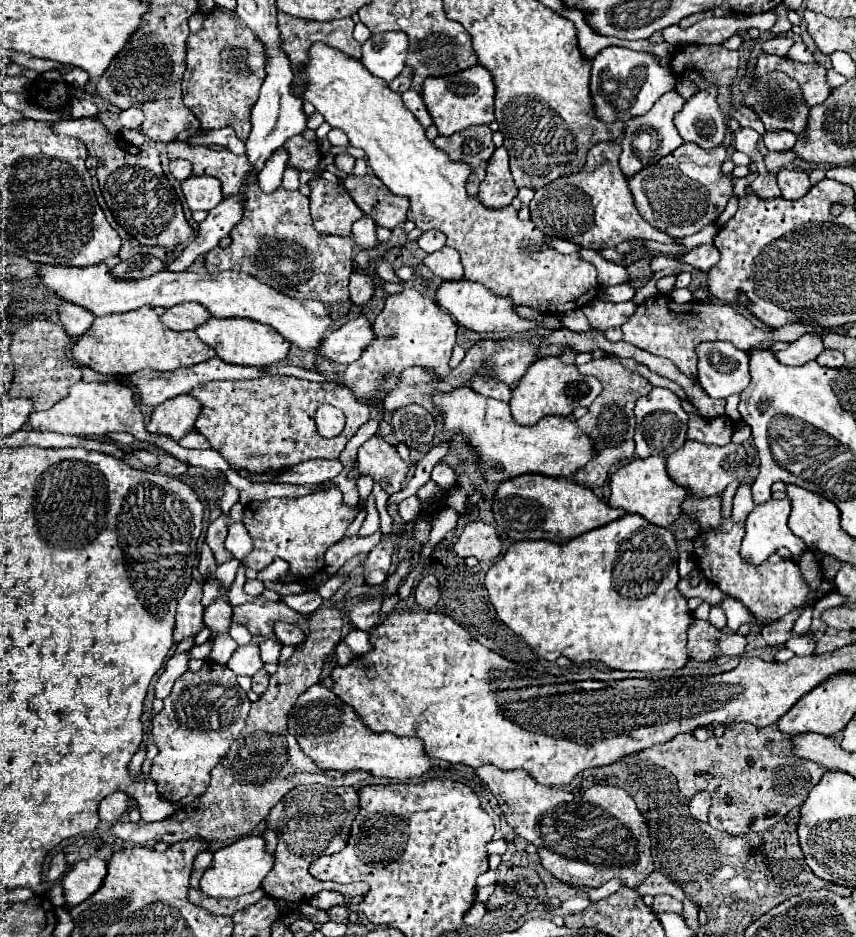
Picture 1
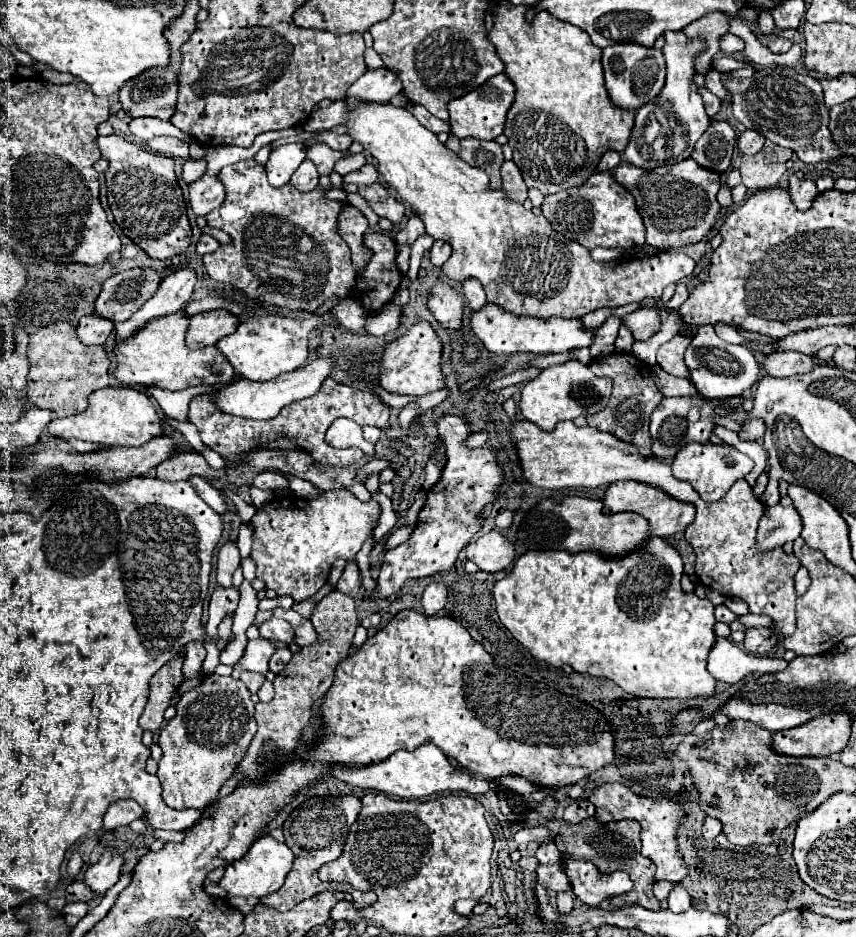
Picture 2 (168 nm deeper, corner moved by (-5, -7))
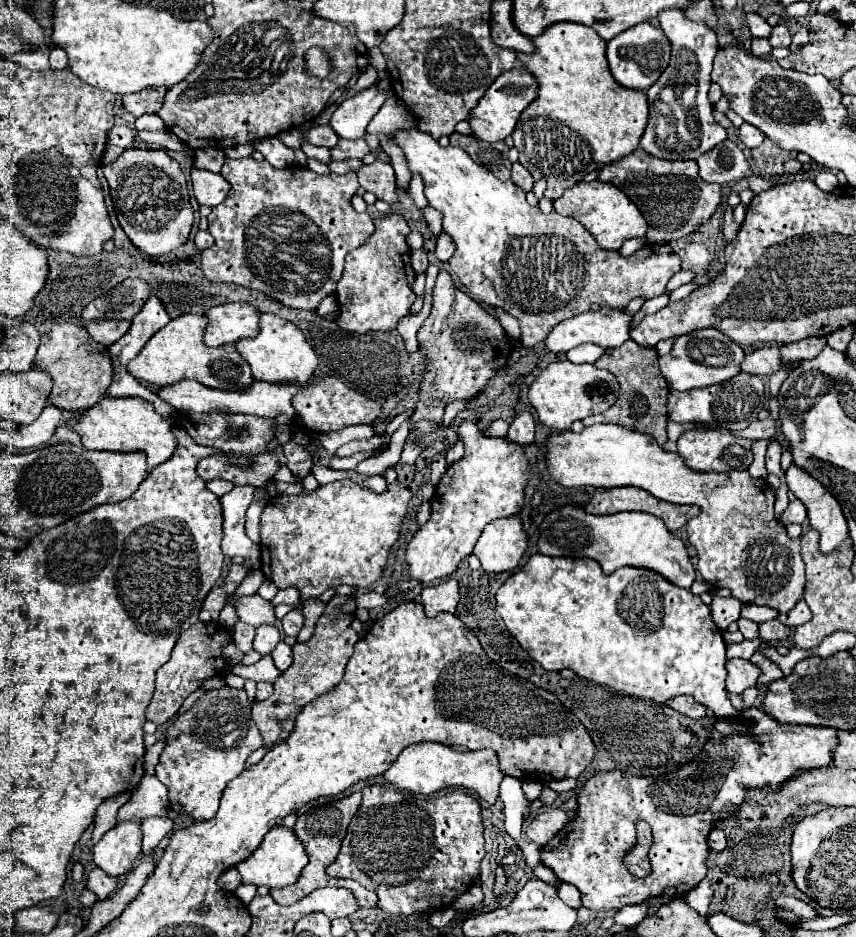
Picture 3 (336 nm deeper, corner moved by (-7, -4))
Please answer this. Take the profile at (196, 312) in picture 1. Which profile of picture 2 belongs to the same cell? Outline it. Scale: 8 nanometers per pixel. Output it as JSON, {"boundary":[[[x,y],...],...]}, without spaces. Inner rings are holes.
{"boundary":[[[211,310],[195,314],[191,316],[191,326],[187,330],[187,346],[195,350],[215,346],[223,336],[233,334],[237,326],[239,318],[229,310]]]}

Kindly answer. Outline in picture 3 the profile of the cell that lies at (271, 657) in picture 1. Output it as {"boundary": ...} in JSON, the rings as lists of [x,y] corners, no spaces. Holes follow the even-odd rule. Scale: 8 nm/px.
{"boundary":[[[281,641],[281,643],[273,649],[271,657],[273,657],[273,661],[275,661],[275,667],[277,667],[279,671],[285,671],[285,669],[291,665],[291,661],[293,661],[291,645],[287,645],[285,641]]]}

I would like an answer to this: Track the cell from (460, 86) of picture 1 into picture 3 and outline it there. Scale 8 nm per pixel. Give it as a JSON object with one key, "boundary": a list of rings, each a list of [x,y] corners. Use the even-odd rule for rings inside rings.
{"boundary":[[[515,67],[511,71],[501,73],[501,77],[497,77],[493,85],[485,91],[485,95],[481,97],[481,103],[477,103],[477,107],[473,107],[473,111],[469,113],[467,121],[471,125],[473,135],[487,143],[505,139],[507,135],[513,133],[519,115],[535,97],[537,97],[537,83],[529,71],[525,71],[523,67]]]}

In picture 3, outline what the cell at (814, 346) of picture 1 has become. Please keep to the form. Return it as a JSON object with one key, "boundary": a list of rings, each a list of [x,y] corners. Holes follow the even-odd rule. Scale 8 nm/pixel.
{"boundary":[[[761,347],[745,355],[741,369],[745,373],[753,373],[759,377],[771,377],[781,369],[781,355],[779,347]]]}

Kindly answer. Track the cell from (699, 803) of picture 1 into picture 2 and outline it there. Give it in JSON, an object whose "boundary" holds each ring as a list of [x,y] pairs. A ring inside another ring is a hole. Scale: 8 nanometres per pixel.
{"boundary":[[[707,818],[705,824],[703,824],[703,836],[705,836],[707,840],[713,840],[713,838],[719,836],[719,834],[721,834],[721,824],[719,824],[719,820]]]}

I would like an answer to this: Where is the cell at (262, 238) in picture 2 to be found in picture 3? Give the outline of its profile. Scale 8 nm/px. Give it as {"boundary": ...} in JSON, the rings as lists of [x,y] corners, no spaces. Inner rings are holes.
{"boundary":[[[245,157],[225,159],[221,175],[229,181],[231,191],[227,199],[213,207],[207,217],[209,233],[215,237],[215,245],[201,253],[203,275],[215,283],[235,283],[245,289],[261,291],[271,299],[281,301],[285,307],[315,311],[321,299],[335,293],[347,251],[363,245],[365,239],[369,239],[369,235],[375,231],[369,213],[357,213],[351,207],[351,197],[359,187],[355,171],[345,175],[317,175],[299,165],[275,169],[267,161]]]}

